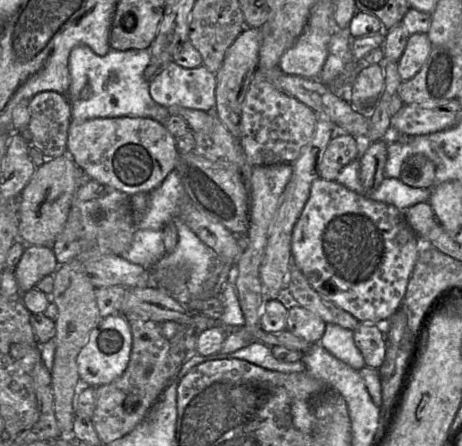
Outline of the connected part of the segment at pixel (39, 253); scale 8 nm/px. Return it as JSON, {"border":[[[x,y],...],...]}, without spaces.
{"border":[[[26,245],[14,271],[21,293],[35,287],[44,276],[54,274],[58,266],[51,246]]]}

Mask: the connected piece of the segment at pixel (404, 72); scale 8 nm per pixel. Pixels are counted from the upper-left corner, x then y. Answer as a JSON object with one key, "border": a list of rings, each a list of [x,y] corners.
{"border":[[[427,33],[409,35],[405,50],[398,61],[398,73],[402,81],[407,81],[418,73],[432,47]]]}

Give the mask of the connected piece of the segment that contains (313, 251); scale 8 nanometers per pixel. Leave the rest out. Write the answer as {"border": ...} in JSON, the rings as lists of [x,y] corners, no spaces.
{"border":[[[317,178],[296,221],[291,237],[292,265],[301,270],[311,287],[350,313],[359,323],[389,319],[401,306],[420,254],[420,240],[397,207],[359,195],[336,180]]]}

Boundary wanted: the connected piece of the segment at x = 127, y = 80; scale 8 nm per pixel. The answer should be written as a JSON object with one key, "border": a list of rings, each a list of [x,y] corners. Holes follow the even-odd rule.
{"border":[[[87,45],[74,47],[69,56],[71,84],[68,91],[72,121],[124,116],[151,118],[148,111],[157,103],[151,97],[149,82],[144,77],[151,58],[150,47],[126,51],[110,49],[104,56],[97,55]],[[87,86],[93,91],[89,99],[82,96],[82,91]]]}

